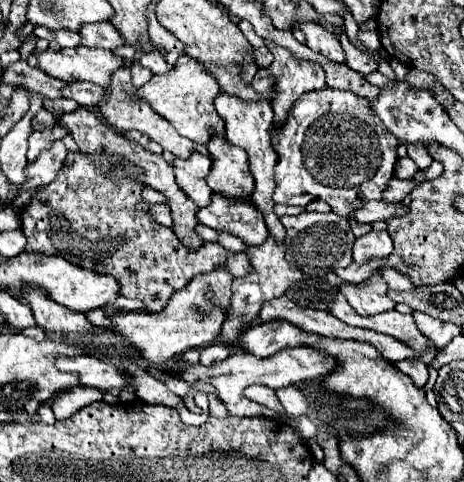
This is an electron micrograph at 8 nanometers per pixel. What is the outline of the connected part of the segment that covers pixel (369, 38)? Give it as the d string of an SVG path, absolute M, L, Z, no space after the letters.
M359 30L357 39L367 48L378 51L381 47L380 34L377 30L362 31Z

